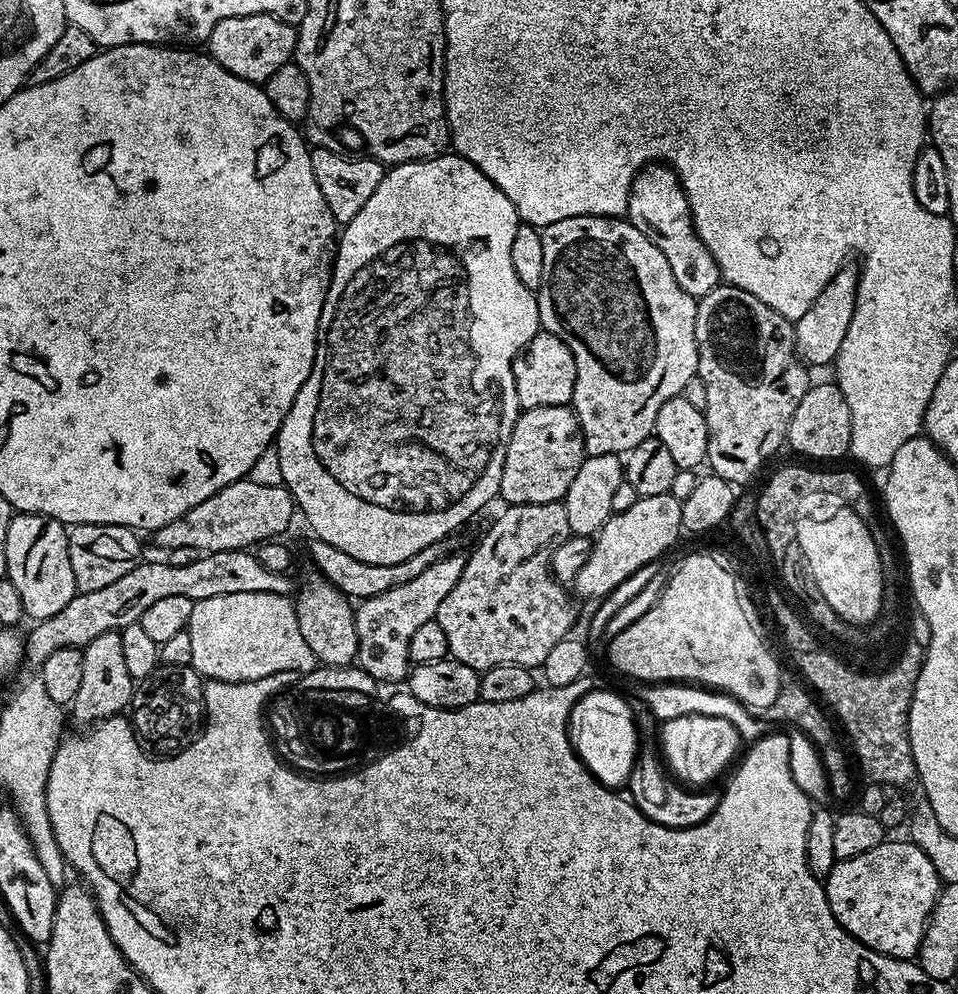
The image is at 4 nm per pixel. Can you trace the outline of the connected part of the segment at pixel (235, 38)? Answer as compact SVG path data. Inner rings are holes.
M266 13L226 18L214 26L206 42L207 55L217 60L227 72L252 84L263 85L284 64L296 55L297 29Z

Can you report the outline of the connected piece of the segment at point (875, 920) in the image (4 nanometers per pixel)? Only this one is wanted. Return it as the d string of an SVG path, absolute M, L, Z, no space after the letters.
M888 838L884 843L874 846L874 850L858 854L858 858L837 860L823 885L834 918L855 940L876 952L899 960L912 960L919 953L924 929L928 927L928 921L936 907L936 899L942 891L942 881L934 863L908 838Z

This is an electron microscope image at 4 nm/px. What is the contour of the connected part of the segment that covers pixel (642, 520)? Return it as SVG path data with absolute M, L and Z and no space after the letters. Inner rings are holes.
M667 492L666 494L641 496L634 502L634 506L630 506L630 510L613 512L612 517L600 527L594 537L592 553L586 566L582 566L582 570L576 575L575 587L580 588L581 594L596 596L596 598L606 597L620 583L626 582L639 568L659 561L663 552L670 551L675 546L676 539L682 536L682 506L680 502L678 498L672 496L671 492Z

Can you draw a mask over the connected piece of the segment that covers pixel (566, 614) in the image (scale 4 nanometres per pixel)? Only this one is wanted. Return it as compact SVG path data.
M555 500L554 502L538 502L537 504L510 504L503 510L505 512L489 526L484 541L473 550L472 557L469 555L465 559L462 578L458 578L458 586L454 586L454 590L450 590L450 594L446 594L446 598L442 598L442 606L438 606L436 611L438 626L442 626L442 630L446 633L449 657L470 666L474 671L481 674L492 667L499 666L499 664L517 664L531 670L539 669L546 662L550 649L557 642L569 639L571 632L568 631L576 624L576 604L572 601L571 594L568 593L571 591L552 575L554 552L558 550L558 546L562 546L562 542L566 542L568 536L573 535L570 517L566 514L566 506L561 501Z

